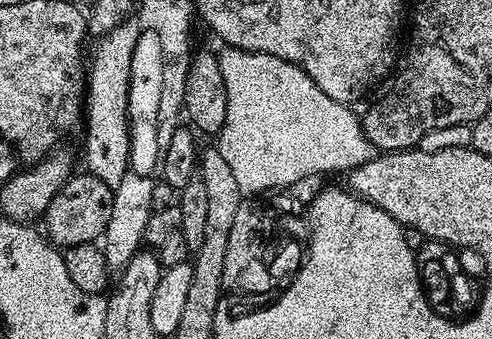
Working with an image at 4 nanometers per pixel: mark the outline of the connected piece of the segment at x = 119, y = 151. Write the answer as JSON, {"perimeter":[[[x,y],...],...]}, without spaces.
{"perimeter":[[[129,18],[116,25],[110,32],[99,37],[100,45],[96,48],[96,57],[91,57],[90,71],[86,76],[86,128],[88,133],[84,136],[84,160],[88,163],[87,171],[97,176],[106,186],[115,189],[118,182],[122,182],[122,174],[130,170],[128,164],[128,83],[132,80],[134,69],[131,58],[135,46],[138,45],[140,25],[135,19]]]}

